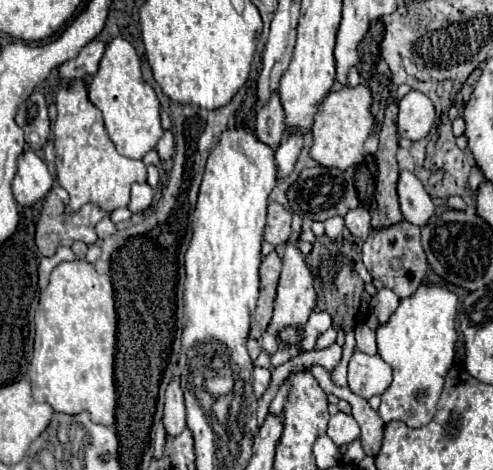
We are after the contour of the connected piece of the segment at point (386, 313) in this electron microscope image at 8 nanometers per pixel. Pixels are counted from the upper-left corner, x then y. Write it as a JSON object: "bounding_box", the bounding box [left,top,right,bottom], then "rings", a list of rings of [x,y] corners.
{"bounding_box":[370,288,400,324],"rings":[[[382,288],[372,296],[370,308],[372,308],[372,314],[376,314],[378,322],[384,324],[390,318],[390,314],[398,308],[398,302],[400,302],[398,298],[392,298],[392,290],[390,288]]]}

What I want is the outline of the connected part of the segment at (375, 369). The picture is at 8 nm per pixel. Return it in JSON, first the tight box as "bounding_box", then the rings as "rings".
{"bounding_box":[348,352,392,398],"rings":[[[354,352],[348,364],[348,388],[362,396],[370,398],[382,394],[392,382],[392,368],[376,354]]]}

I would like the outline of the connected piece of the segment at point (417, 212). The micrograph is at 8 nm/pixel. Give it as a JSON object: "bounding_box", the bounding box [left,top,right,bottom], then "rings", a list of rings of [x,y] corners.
{"bounding_box":[398,170,434,226],"rings":[[[408,170],[400,172],[398,198],[400,198],[400,210],[404,214],[404,220],[416,226],[424,226],[428,218],[434,214],[434,204],[428,192],[420,184],[420,180]]]}

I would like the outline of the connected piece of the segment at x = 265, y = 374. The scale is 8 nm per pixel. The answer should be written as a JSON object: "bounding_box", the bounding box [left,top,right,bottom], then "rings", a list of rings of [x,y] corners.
{"bounding_box":[254,368,270,398],"rings":[[[254,368],[254,396],[260,398],[270,384],[270,370],[268,368]]]}

